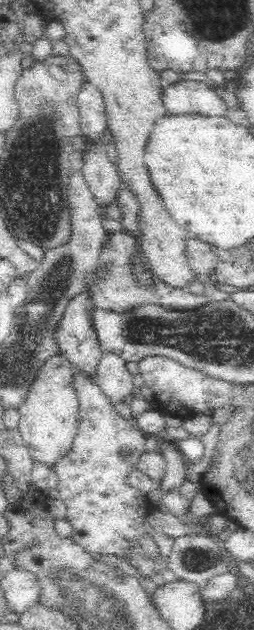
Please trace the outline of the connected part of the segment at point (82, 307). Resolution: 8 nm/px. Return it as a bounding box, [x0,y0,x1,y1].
[53,289,103,385]

